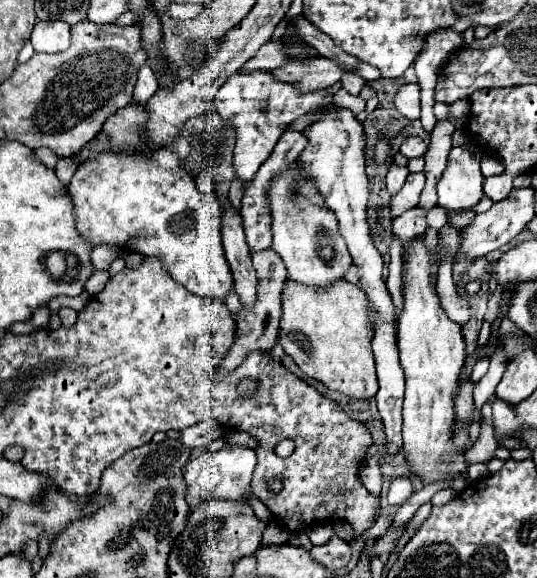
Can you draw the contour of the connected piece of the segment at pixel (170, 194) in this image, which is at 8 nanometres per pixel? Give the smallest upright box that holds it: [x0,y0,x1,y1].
[67,148,233,302]

